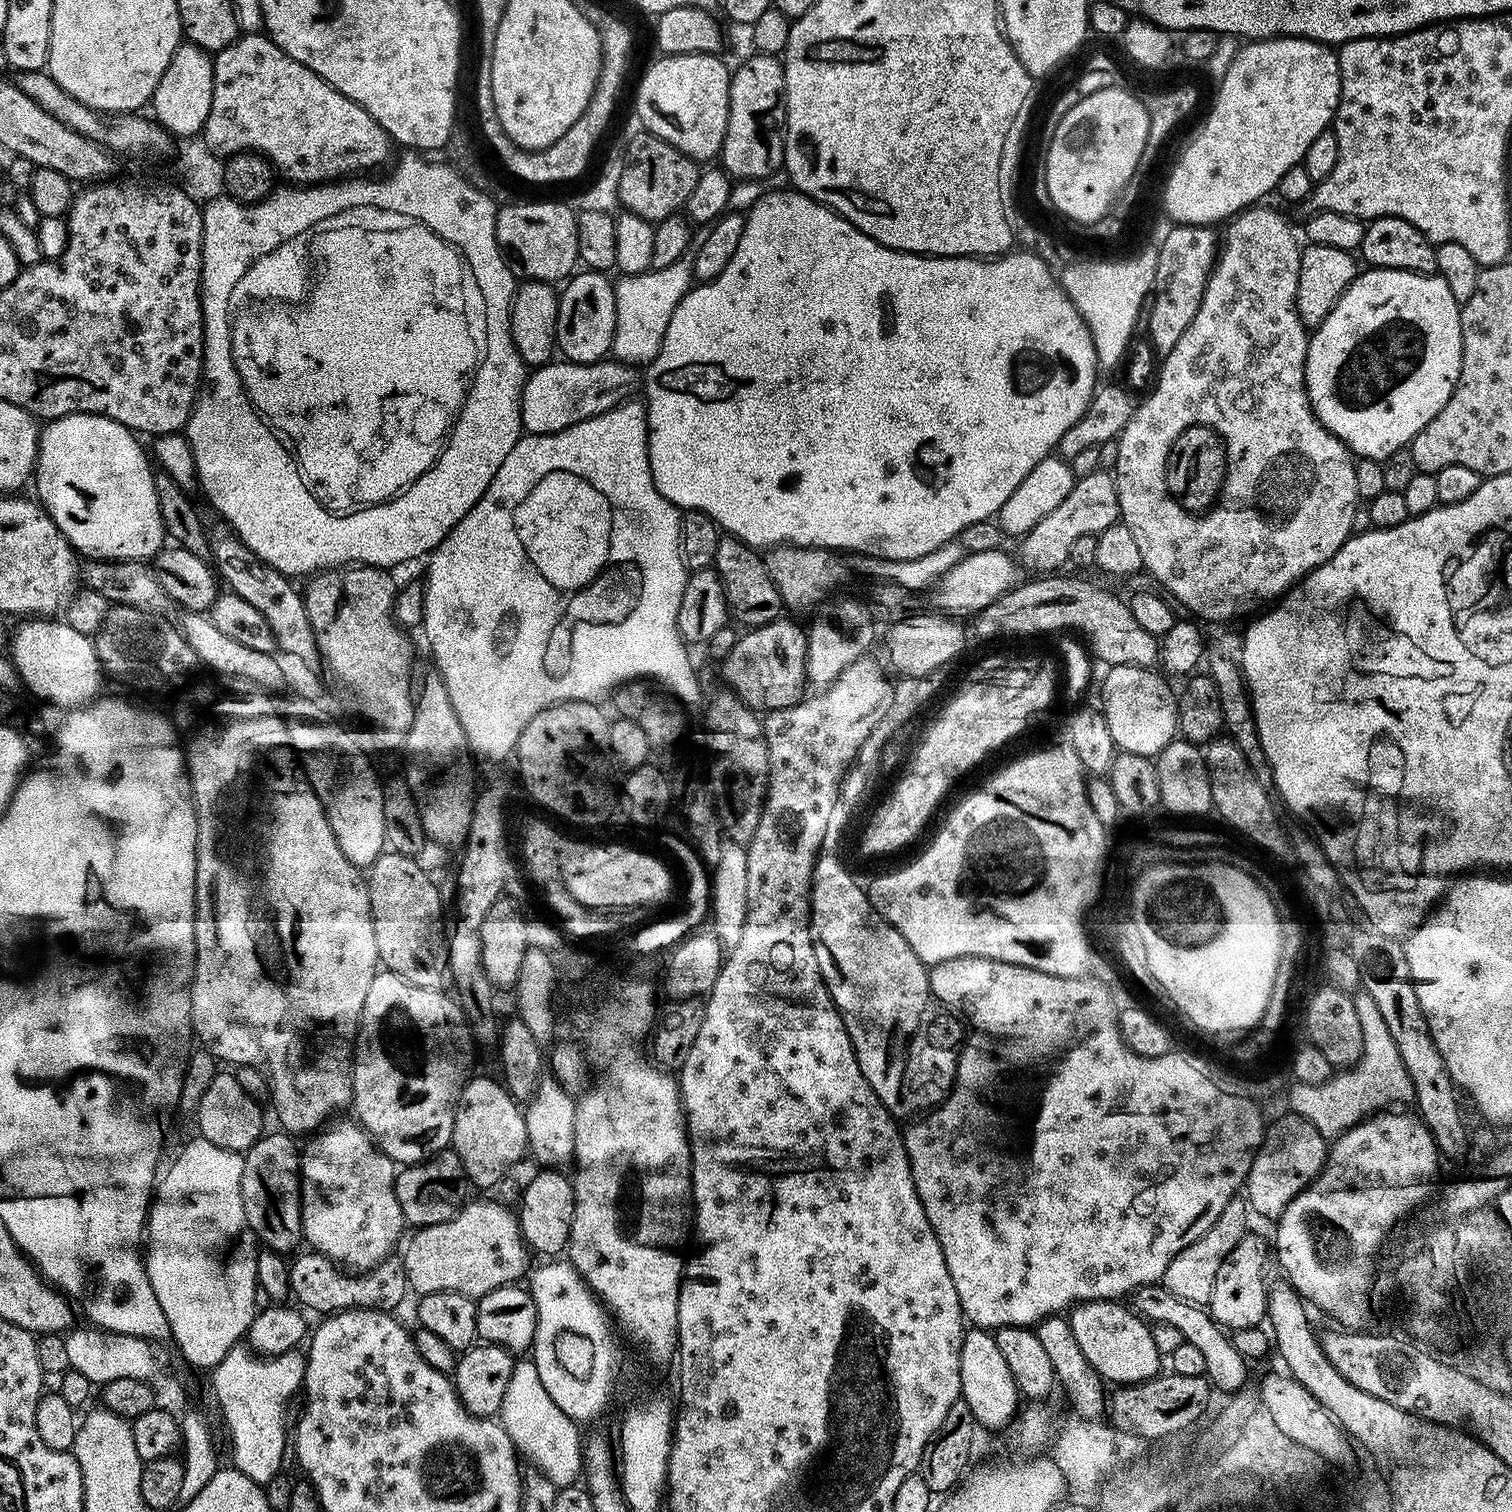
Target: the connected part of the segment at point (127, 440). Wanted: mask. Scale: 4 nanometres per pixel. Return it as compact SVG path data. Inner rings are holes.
M72 412L68 416L59 416L57 420L49 420L39 429L40 434L40 446L36 450L36 466L34 469L34 481L36 480L36 492L35 495L38 497L39 503L42 505L45 512L47 512L48 517L51 518L54 523L58 526L58 530L65 538L68 539L68 543L72 545L73 549L81 557L84 558L95 558L100 561L123 561L123 560L140 560L140 561L151 561L155 557L156 553L160 551L161 548L165 547L166 544L166 533L164 531L164 523L162 522L162 514L158 510L158 494L156 493L156 476L154 475L153 465L150 463L148 465L148 460L144 457L144 452L140 449L140 444L138 441L137 433L133 432L132 429L122 426L116 420L111 420L109 416L98 416L94 412Z

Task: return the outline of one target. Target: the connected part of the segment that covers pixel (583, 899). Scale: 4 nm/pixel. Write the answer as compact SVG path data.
M620 850L617 858L593 871L563 877L570 897L582 906L649 907L669 898L674 880L669 868L656 856L638 850Z

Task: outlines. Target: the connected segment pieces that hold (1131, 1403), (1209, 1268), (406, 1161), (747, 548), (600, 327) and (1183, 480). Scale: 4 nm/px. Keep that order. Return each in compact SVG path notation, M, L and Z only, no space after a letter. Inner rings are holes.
M1161 1374L1155 1380L1124 1386L1117 1392L1120 1393L1116 1396L1116 1412L1125 1420L1123 1423L1148 1442L1154 1442L1159 1436L1172 1436L1190 1427L1207 1410L1208 1399L1214 1395L1214 1388L1207 1375Z
M1232 1199L1226 1206L1226 1210L1222 1210L1218 1222L1214 1222L1214 1226L1206 1230L1202 1238L1198 1238L1190 1246L1182 1249L1170 1262L1168 1269L1164 1271L1162 1284L1169 1294L1191 1304L1207 1305L1218 1278L1218 1270L1224 1265L1226 1257L1249 1231L1248 1216L1250 1217L1249 1205L1243 1199Z
M387 970L377 971L366 993L352 1057L351 1107L377 1147L400 1166L421 1164L451 1145L456 1103L473 1071L474 1033L457 1001L449 996L440 988L414 986Z
M721 535L718 548L715 550L713 567L723 582L729 615L744 624L743 627L753 628L769 624L783 613L783 600L768 576L764 559L751 545L732 535Z
M580 270L575 273L563 285L562 291L559 293L558 299L560 301L560 305L558 306L558 322L556 323L556 346L557 349L562 353L564 351L563 359L565 361L574 363L574 364L594 364L600 361L603 361L605 358L604 355L607 357L612 350L612 341L617 339L618 333L616 330L616 307L614 306L614 284L613 281L610 279L607 280L609 277L605 275L603 272L598 272L595 270Z
M1197 426L1188 428L1174 442L1168 455L1168 493L1187 512L1203 513L1211 509L1224 487L1224 475L1228 469L1228 459L1224 456L1224 446L1219 436L1211 428Z

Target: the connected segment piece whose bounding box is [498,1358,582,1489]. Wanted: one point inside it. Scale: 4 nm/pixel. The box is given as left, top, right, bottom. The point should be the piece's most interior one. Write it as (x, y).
(540, 1431)

